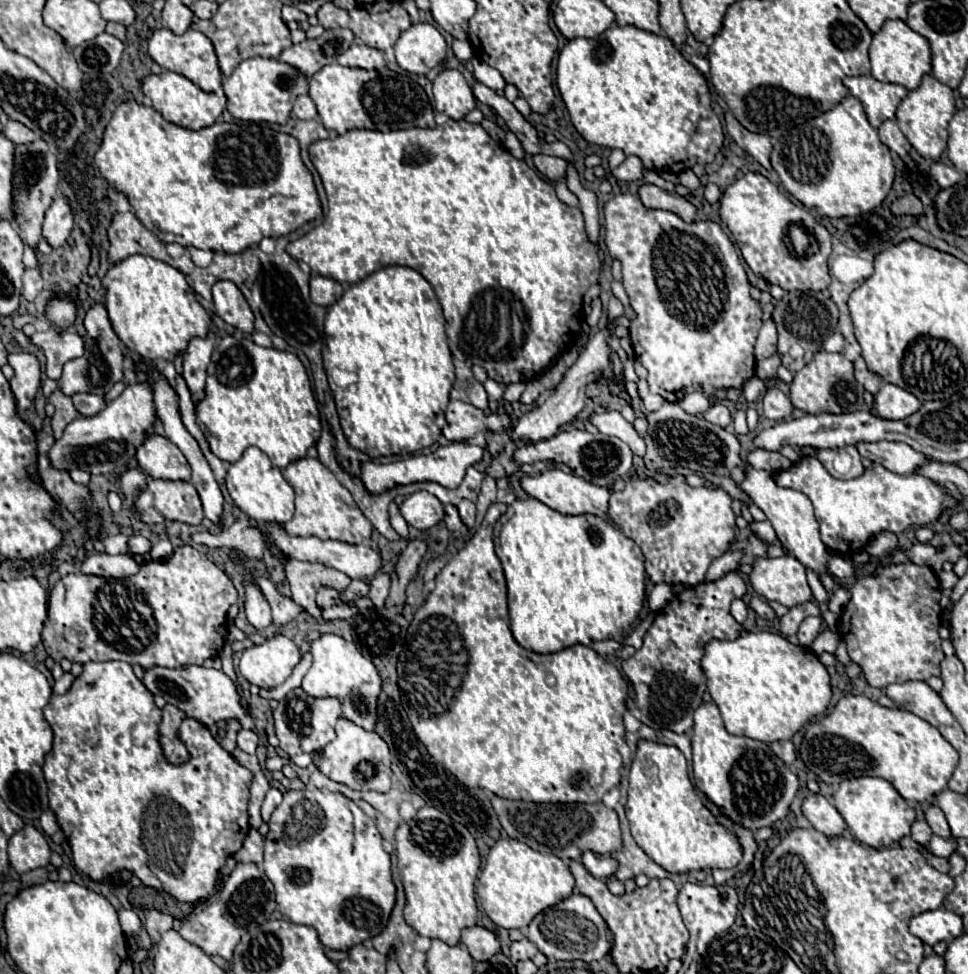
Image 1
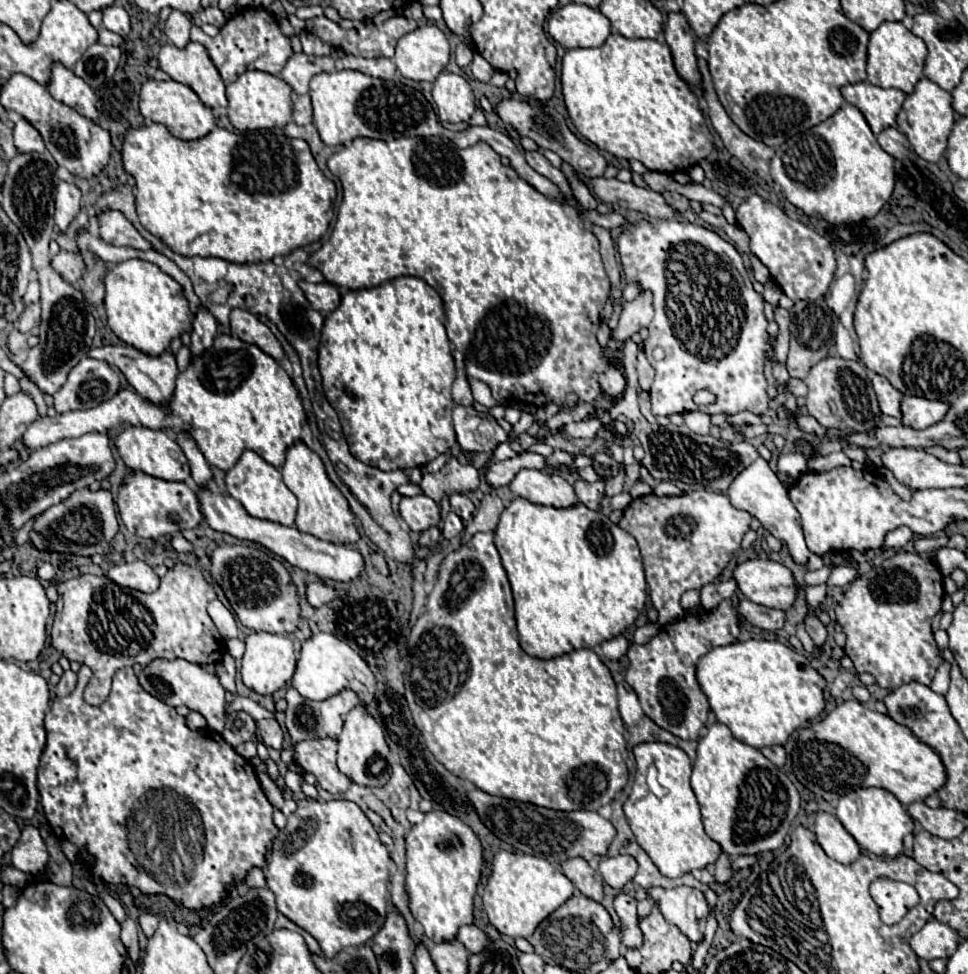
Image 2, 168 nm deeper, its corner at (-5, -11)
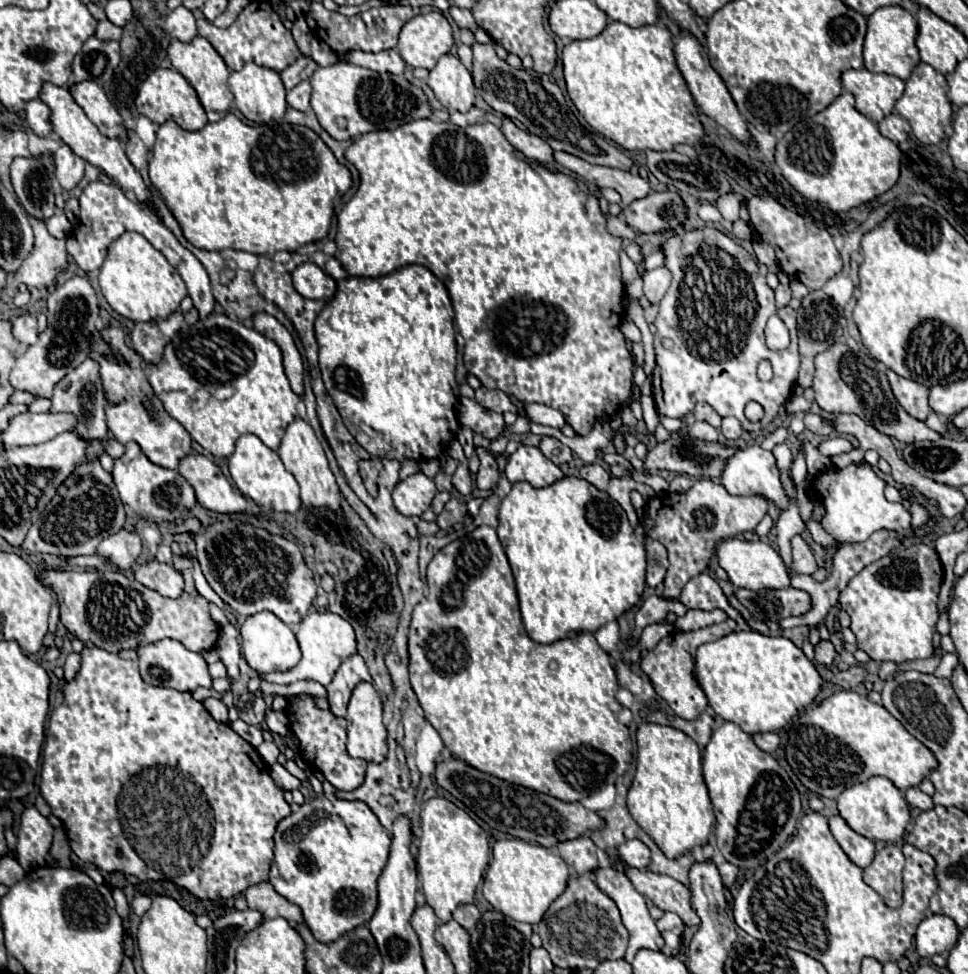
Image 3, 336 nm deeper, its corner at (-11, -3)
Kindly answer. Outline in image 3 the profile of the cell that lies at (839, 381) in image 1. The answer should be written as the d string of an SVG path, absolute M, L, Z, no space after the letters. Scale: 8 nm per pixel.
M832 344L828 350L816 356L816 374L814 374L814 394L818 406L828 414L850 412L870 426L876 426L882 434L896 438L898 442L920 442L920 440L936 440L938 434L924 426L924 422L906 414L906 410L894 398L886 374L878 368L878 362L864 352L854 354L846 344Z

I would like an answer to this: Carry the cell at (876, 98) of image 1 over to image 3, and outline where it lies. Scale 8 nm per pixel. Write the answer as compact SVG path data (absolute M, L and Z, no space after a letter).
M866 68L846 70L842 74L842 86L854 94L856 108L874 122L894 112L896 100L904 94L904 80L888 74L874 74Z

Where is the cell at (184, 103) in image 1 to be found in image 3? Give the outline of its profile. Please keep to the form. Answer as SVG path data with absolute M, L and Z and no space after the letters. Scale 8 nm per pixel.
M156 68L140 86L140 92L136 96L136 108L140 114L148 116L156 124L164 124L166 120L174 120L184 130L202 130L208 124L206 110L198 100L196 90L190 86L190 82L176 70L162 70Z

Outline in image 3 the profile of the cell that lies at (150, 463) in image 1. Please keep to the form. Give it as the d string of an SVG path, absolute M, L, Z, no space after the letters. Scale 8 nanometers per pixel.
M108 328L104 334L100 334L98 342L94 340L90 342L90 348L92 348L92 358L100 364L100 376L108 398L106 422L114 438L120 444L136 442L154 464L176 470L180 458L186 458L192 452L190 448L192 438L180 422L170 418L162 402L154 396L146 380L148 370L144 360L124 342L124 334L118 328Z

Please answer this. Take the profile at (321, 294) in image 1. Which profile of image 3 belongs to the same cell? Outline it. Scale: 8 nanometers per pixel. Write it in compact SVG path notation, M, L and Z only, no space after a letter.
M312 262L300 264L296 268L296 284L294 288L304 296L304 298L314 298L314 300L332 300L332 294L336 294L336 282L330 278L322 268L318 268Z

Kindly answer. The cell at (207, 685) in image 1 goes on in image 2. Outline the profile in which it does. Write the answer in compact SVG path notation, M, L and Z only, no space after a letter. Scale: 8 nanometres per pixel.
M156 658L142 668L142 672L138 674L138 682L146 692L150 692L152 696L156 696L158 700L162 700L170 706L188 706L190 710L200 712L206 718L208 728L212 728L214 732L224 730L224 720L226 720L224 688L218 682L218 678L214 674L206 672L202 666L180 660L180 658L176 658L176 660Z

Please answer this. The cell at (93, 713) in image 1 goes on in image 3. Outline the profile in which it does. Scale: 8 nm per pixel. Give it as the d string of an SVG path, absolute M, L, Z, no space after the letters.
M84 648L84 650L82 650L82 668L80 668L80 672L76 674L76 678L74 678L72 682L66 682L66 684L62 686L62 694L64 694L64 702L62 702L58 708L52 710L52 714L50 714L50 726L48 726L48 730L46 730L46 744L44 744L44 752L42 752L42 776L40 776L42 782L40 782L40 792L42 792L42 796L46 798L48 806L52 808L52 814L62 820L65 830L70 830L70 826L76 826L76 812L96 814L96 820L98 820L98 822L104 822L106 826L110 826L110 830L112 830L114 836L118 838L118 844L120 844L118 854L124 858L124 870L116 871L121 871L126 875L134 875L139 878L139 880L142 880L142 882L150 882L150 880L170 880L170 882L174 882L176 886L186 888L190 894L194 894L194 896L198 896L198 898L202 898L202 900L232 898L232 896L238 896L240 892L244 892L250 884L258 884L258 882L262 882L262 880L268 880L270 864L272 864L272 858L274 858L274 852L272 852L272 850L274 850L274 832L276 832L278 822L290 814L290 806L286 804L286 800L284 800L284 796L282 796L284 792L274 784L274 780L272 780L272 776L270 776L270 766L260 758L260 754L258 754L246 740L242 740L230 726L216 722L216 720L204 710L204 706L192 698L190 692L178 692L178 690L172 690L172 688L162 688L162 686L146 684L146 682L140 678L138 662L134 662L134 660L124 660L124 658L116 656L116 654L110 654L110 652L100 650L100 648Z

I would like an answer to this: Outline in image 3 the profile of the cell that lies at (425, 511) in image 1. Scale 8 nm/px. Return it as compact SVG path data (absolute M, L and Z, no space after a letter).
M418 472L418 474L412 474L406 480L402 480L394 488L392 498L394 498L394 506L404 516L414 518L414 516L422 516L430 508L436 494L438 494L438 490L436 490L434 480L430 480L422 472Z

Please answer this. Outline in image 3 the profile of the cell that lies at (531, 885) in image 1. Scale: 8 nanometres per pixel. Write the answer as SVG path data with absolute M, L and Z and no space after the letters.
M500 840L492 847L492 857L484 876L482 894L492 904L492 908L500 910L504 916L518 922L538 924L548 906L568 886L568 878L570 870L558 854L542 846L526 844L522 840Z

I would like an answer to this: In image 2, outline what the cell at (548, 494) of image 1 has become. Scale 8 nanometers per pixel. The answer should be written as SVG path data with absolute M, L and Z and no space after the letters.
M520 470L510 482L510 492L522 496L534 504L566 508L578 502L572 484L560 474L548 474L546 470Z

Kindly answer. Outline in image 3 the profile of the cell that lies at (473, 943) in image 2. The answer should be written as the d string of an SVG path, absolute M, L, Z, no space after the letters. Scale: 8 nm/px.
M464 904L464 906L458 906L454 910L454 920L466 928L468 932L472 930L472 926L476 926L476 922L480 922L480 910L474 906L474 904Z

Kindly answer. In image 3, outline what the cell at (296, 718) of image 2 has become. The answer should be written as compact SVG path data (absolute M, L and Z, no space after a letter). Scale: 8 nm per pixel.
M350 656L346 658L346 662L342 662L342 666L336 670L334 680L328 684L326 692L328 692L328 704L330 704L330 712L336 714L338 718L346 716L346 706L348 706L348 698L352 696L352 690L360 684L360 682L370 682L370 674L368 668L362 660L362 656Z

